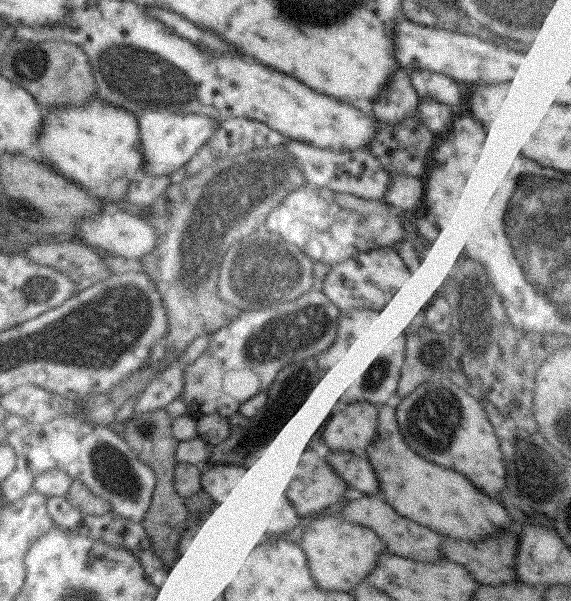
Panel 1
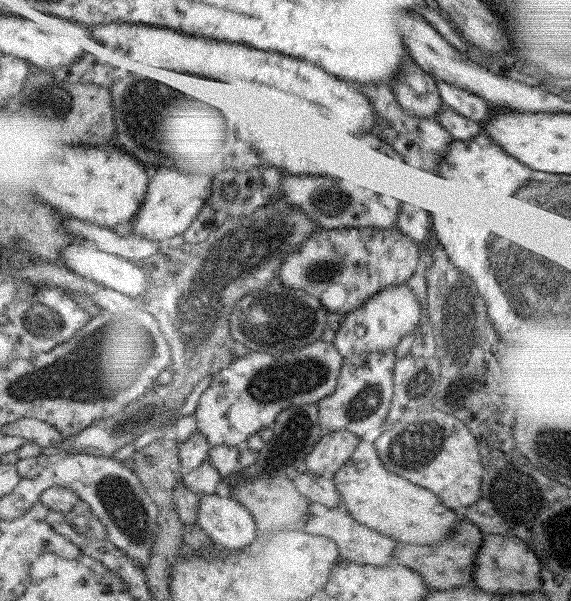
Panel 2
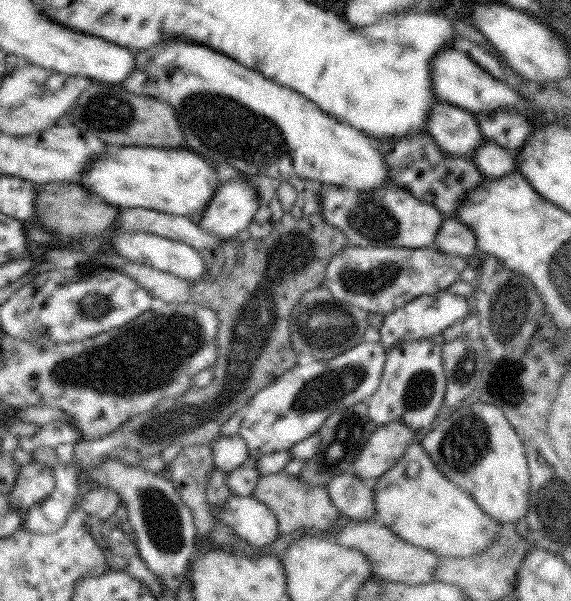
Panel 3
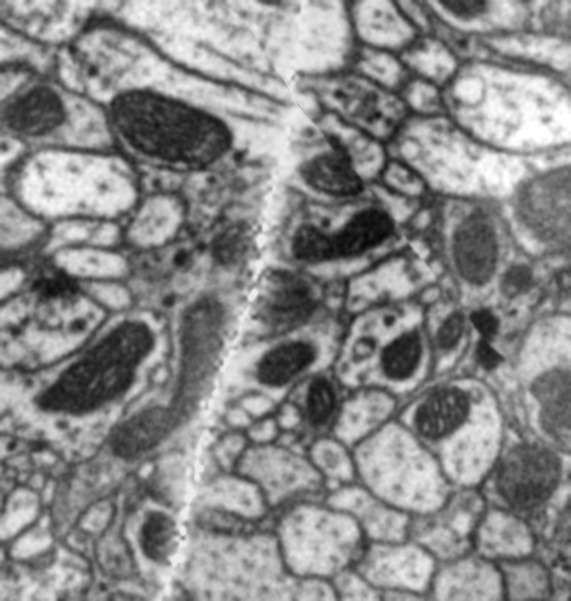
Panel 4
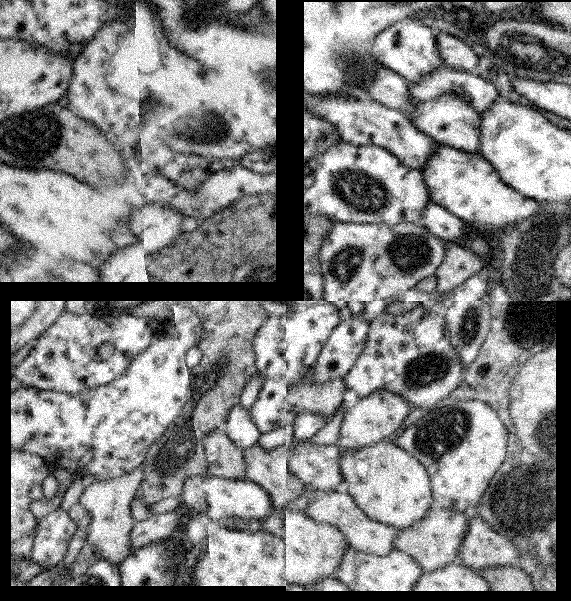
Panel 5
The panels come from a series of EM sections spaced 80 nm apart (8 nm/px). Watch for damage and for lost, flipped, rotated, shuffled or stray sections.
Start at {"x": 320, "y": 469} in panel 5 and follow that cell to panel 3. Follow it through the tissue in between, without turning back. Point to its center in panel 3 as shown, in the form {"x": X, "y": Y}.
{"x": 353, "y": 500}

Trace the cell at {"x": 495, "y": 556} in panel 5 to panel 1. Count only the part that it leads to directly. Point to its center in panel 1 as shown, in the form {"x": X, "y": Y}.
{"x": 546, "y": 561}

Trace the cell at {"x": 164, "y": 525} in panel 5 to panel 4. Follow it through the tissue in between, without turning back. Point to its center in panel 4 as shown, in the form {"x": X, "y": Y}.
{"x": 99, "y": 518}

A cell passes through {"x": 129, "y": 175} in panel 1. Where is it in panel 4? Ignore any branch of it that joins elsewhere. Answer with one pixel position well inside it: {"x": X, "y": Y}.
{"x": 56, "y": 183}

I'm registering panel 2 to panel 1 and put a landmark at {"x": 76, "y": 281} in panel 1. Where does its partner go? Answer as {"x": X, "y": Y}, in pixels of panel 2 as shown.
{"x": 83, "y": 315}

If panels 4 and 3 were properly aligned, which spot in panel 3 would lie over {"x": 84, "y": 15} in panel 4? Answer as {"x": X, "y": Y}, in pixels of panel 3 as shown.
{"x": 158, "y": 16}

